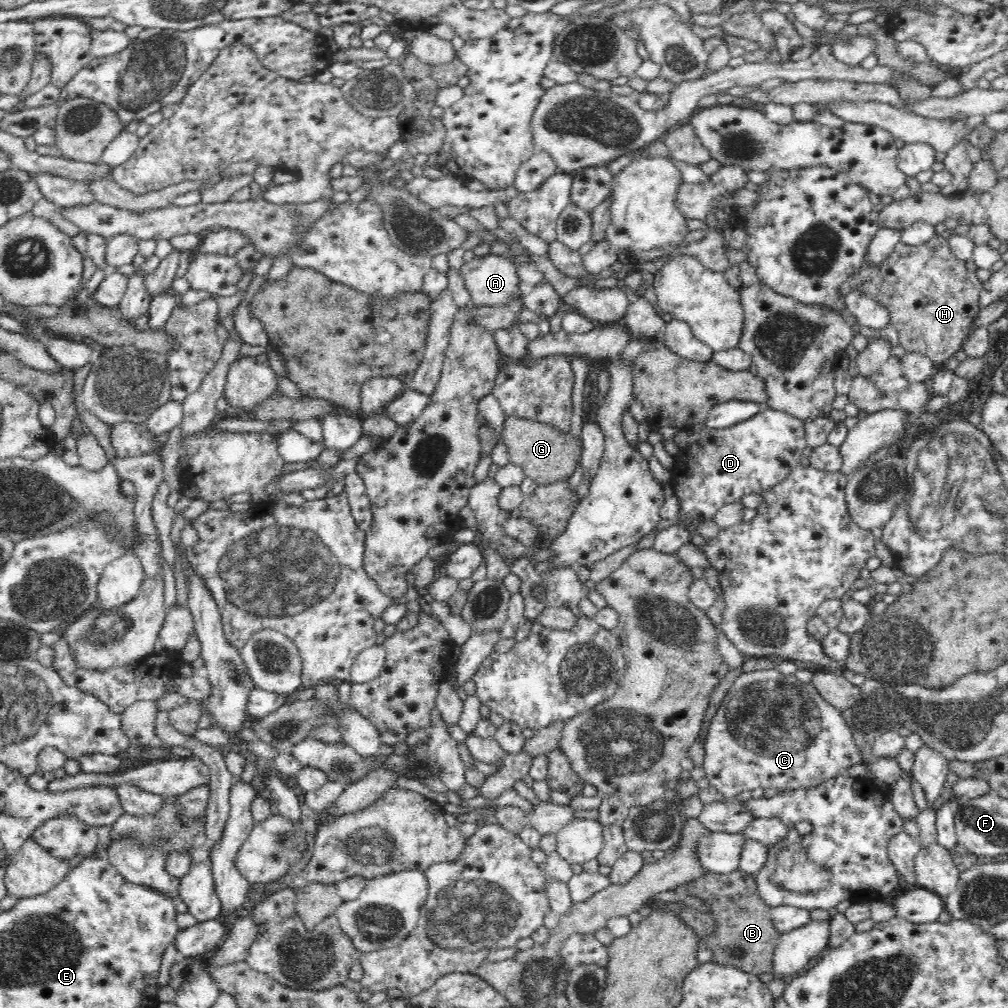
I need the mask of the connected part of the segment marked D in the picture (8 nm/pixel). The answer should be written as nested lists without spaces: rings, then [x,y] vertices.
[[[769,408],[760,411],[756,416],[736,423],[730,428],[711,429],[704,427],[700,431],[690,432],[685,447],[679,450],[674,456],[674,465],[670,468],[670,485],[675,490],[674,495],[678,497],[680,519],[690,519],[691,529],[685,524],[672,524],[662,529],[655,536],[653,548],[658,552],[666,554],[675,553],[684,544],[692,542],[692,536],[698,533],[698,526],[707,521],[715,521],[716,514],[722,506],[733,502],[738,502],[743,496],[748,494],[758,494],[774,488],[780,481],[786,480],[801,466],[802,450],[807,446],[805,420],[794,418],[786,412],[774,411]]]

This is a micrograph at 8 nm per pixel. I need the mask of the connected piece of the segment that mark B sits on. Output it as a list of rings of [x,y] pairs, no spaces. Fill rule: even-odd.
[[[740,869],[728,874],[706,872],[703,877],[687,884],[687,894],[710,903],[710,915],[717,922],[717,929],[710,936],[708,946],[715,963],[734,966],[755,975],[773,972],[773,954],[780,946],[782,934],[772,922],[771,907],[759,895],[755,875]]]

